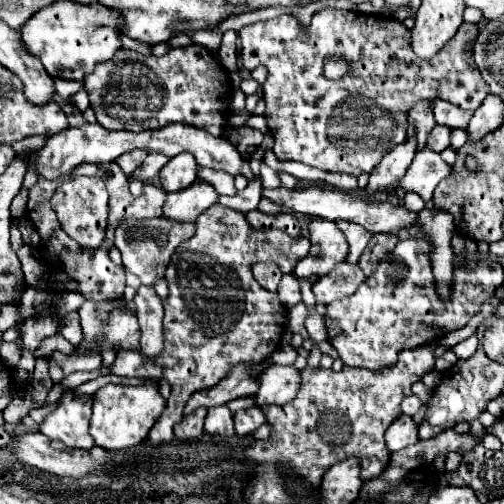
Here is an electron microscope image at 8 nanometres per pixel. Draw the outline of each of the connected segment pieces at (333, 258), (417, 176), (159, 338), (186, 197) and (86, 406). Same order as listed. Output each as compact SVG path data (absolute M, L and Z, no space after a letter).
M310 218L310 242L312 248L308 256L300 260L294 270L300 280L310 278L312 274L324 276L334 268L334 264L348 258L348 242L334 222Z
M428 148L418 150L408 172L392 184L392 188L384 188L386 192L392 190L404 190L404 192L416 192L424 202L432 200L432 192L438 186L440 180L452 174L452 168L440 158L440 154L430 152Z
M140 286L134 296L136 304L136 316L140 320L142 328L142 338L140 346L146 358L154 358L160 354L164 346L164 336L162 336L162 300L158 298L154 288L144 288Z
M198 178L192 188L168 194L168 200L164 204L164 216L178 222L196 222L196 218L216 202L218 192L212 188L212 184Z
M64 388L62 402L40 424L40 432L58 438L70 448L92 448L94 440L88 432L92 414L92 398L88 394L74 398L72 388Z

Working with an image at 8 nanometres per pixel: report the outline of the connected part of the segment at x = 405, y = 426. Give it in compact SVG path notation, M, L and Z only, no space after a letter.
M400 416L388 430L386 430L386 446L390 452L398 452L406 446L418 442L418 426L410 416Z

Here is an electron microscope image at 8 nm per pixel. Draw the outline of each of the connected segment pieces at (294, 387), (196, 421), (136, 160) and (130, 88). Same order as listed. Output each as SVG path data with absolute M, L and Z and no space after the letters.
M270 364L258 384L258 394L256 394L256 406L270 406L270 404L286 404L296 398L298 388L300 388L300 370L294 366L278 366Z
M196 408L196 412L188 414L182 418L182 422L178 422L174 426L174 434L182 440L186 438L200 438L202 436L202 426L204 426L204 416L206 416L206 408Z
M128 152L128 154L120 156L120 160L114 160L114 162L126 172L126 176L130 176L140 166L140 162L142 162L144 156L146 154L140 154L140 152Z
M202 46L188 48L172 48L164 56L144 56L132 50L118 50L112 60L96 64L94 72L84 76L84 88L90 96L90 108L96 112L96 120L100 126L108 130L152 130L164 128L164 124L192 124L194 128L204 128L212 132L212 136L224 136L230 116L230 90L216 92L208 90L208 66L222 66L212 54L208 54Z

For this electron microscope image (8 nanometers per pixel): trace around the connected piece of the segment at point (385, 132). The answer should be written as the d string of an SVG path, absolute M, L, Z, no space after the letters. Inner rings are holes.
M320 10L312 16L308 28L300 26L294 16L278 16L274 20L248 24L238 32L238 36L242 66L258 68L262 64L268 68L268 80L262 86L266 102L264 116L274 138L276 158L302 162L326 172L346 172L354 176L372 172L372 168L382 158L380 154L384 152L384 146L396 146L406 140L406 116L416 100L440 98L450 100L460 108L476 110L488 96L480 72L466 64L466 42L474 44L478 36L476 26L468 22L464 22L456 36L452 36L452 40L448 40L448 44L444 44L444 48L428 60L420 60L414 54L410 46L410 30L404 28L398 20L346 10ZM332 56L348 58L352 64L352 74L340 82L330 82L324 78L324 60Z

